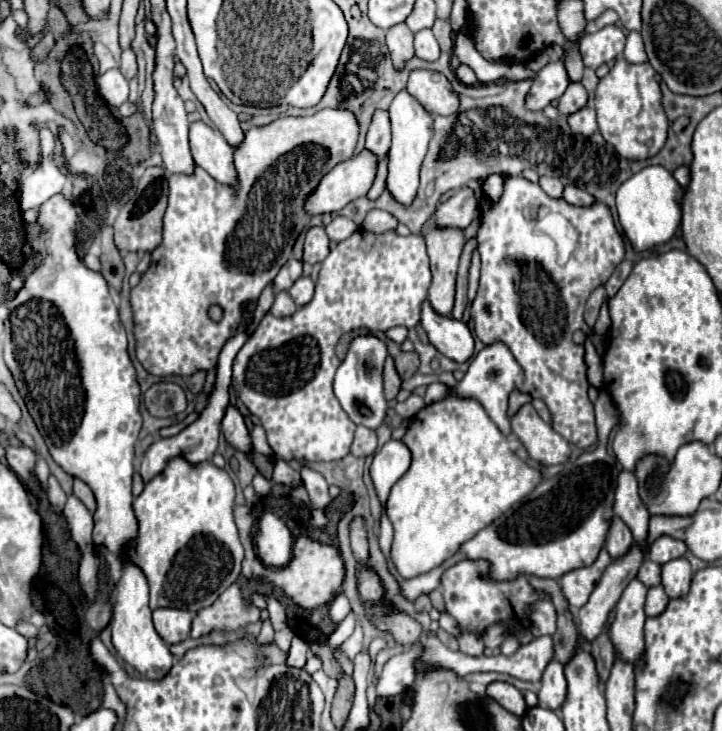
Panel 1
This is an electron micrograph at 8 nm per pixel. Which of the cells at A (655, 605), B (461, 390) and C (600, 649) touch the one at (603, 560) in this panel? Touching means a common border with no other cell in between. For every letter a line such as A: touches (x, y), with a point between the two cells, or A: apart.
A: apart
B: apart
C: apart

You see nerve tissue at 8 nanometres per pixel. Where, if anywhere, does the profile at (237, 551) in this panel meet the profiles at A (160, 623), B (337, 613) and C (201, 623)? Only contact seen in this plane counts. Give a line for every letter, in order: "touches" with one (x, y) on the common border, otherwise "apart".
A: touches (175, 608)
B: apart
C: touches (216, 598)

